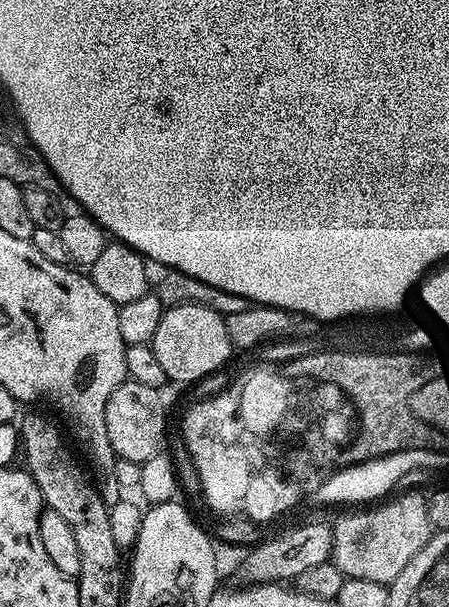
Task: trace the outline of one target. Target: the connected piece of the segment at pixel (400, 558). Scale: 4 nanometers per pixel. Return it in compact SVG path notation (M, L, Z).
M398 497L359 508L359 513L346 513L334 521L330 532L329 560L346 579L368 579L389 587L408 567L412 555L432 536L430 520L421 500Z

